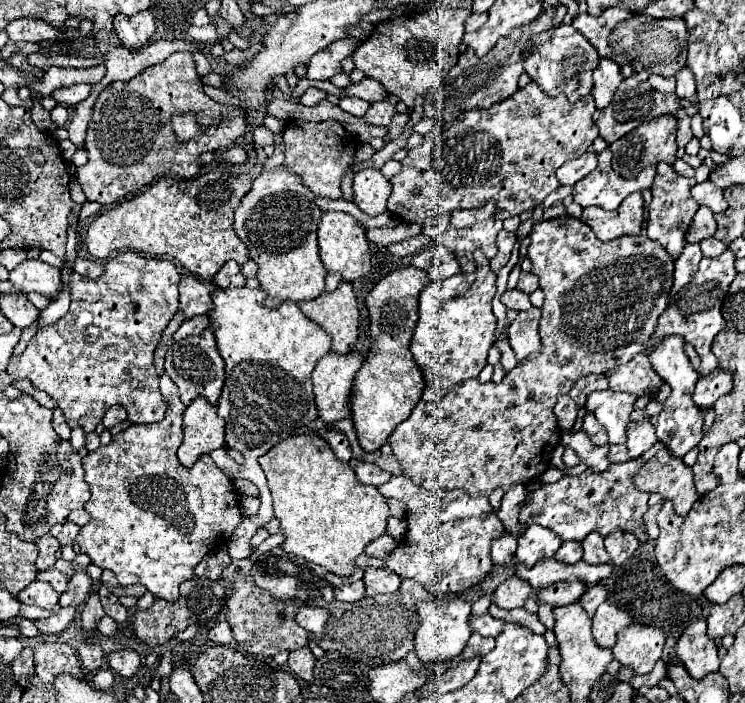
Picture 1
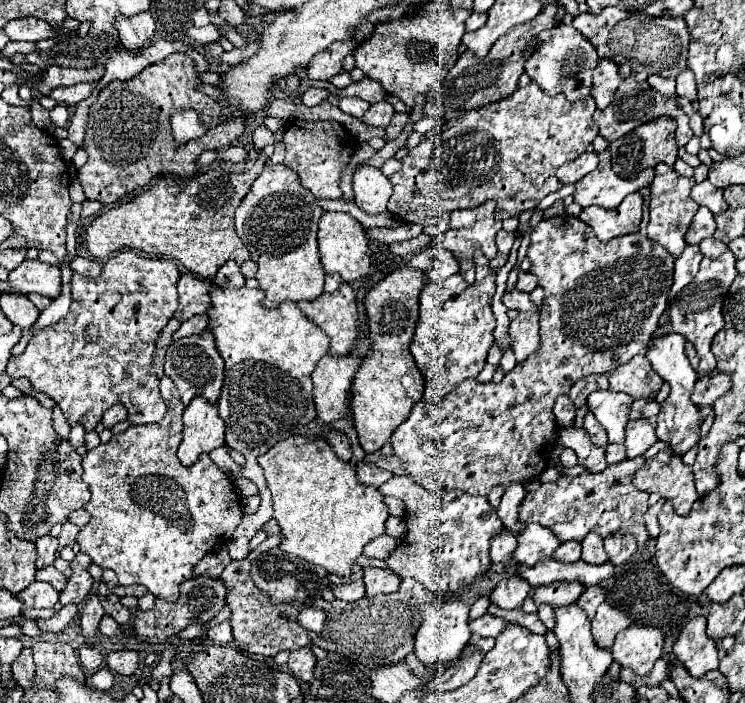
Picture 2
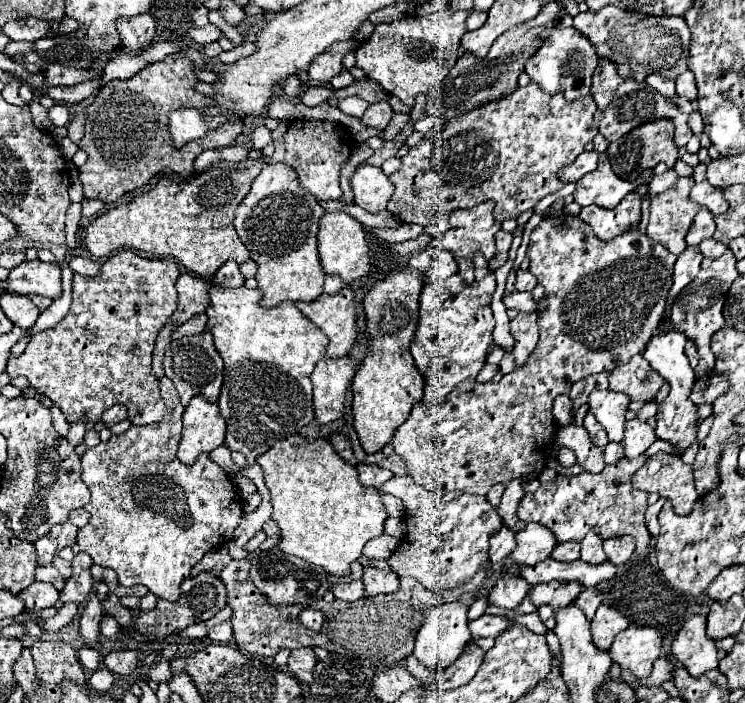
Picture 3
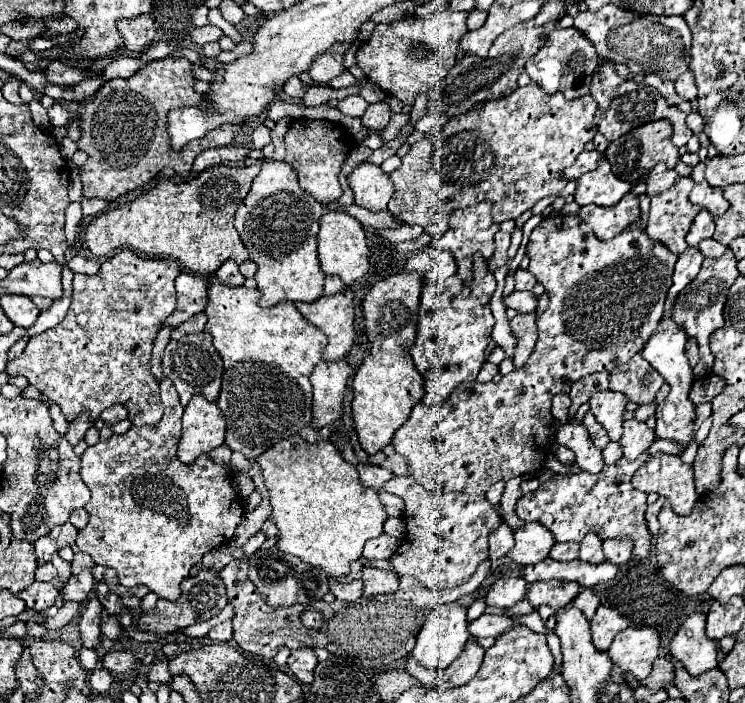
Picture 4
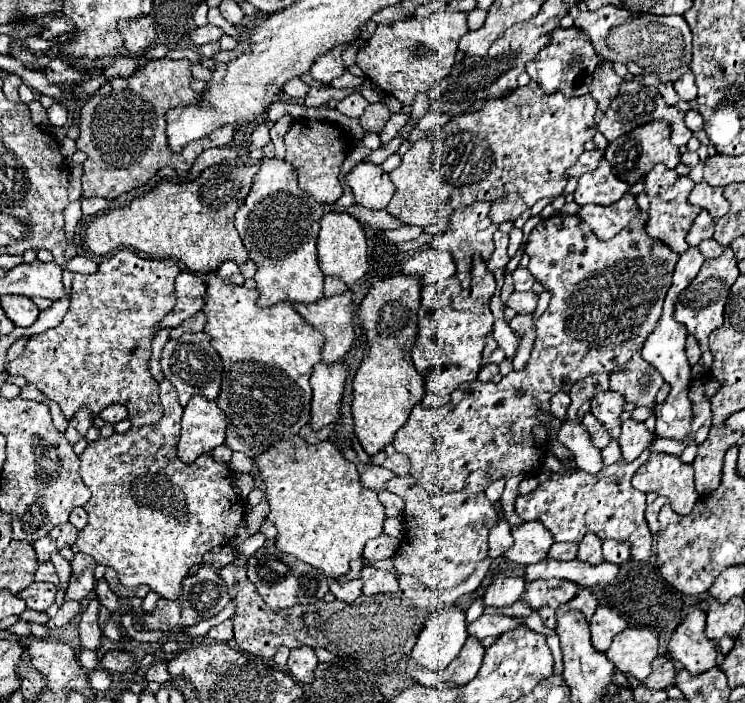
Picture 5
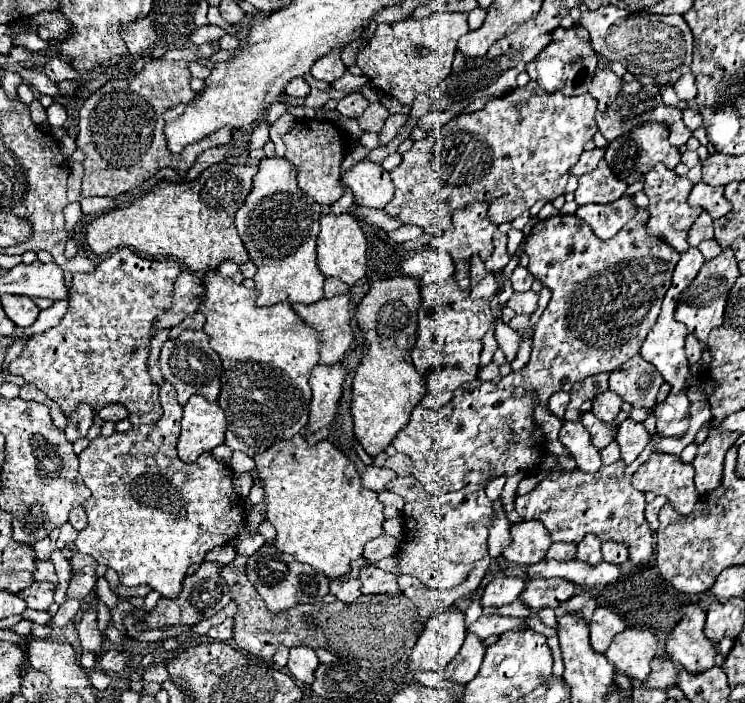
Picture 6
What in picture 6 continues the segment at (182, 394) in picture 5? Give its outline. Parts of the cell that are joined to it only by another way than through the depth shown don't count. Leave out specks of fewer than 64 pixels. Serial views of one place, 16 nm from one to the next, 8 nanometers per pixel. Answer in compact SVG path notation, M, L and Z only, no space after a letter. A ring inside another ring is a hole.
M184 330L178 338L168 340L160 350L160 370L166 382L170 382L178 392L178 402L186 406L188 398L194 394L206 400L216 400L220 392L222 362L220 356L210 348L208 334L204 330Z

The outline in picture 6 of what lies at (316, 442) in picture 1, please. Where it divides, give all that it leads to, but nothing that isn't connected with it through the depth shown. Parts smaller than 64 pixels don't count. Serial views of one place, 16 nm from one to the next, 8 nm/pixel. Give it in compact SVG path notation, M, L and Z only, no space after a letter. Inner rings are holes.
M296 434L290 440L280 440L262 454L256 454L254 462L256 476L264 486L266 520L276 528L274 546L284 554L294 556L294 560L310 564L328 578L338 578L350 572L350 562L362 556L364 544L382 534L384 506L374 490L366 490L360 484L360 474L354 464L330 442L320 440L316 444L308 444L300 434Z

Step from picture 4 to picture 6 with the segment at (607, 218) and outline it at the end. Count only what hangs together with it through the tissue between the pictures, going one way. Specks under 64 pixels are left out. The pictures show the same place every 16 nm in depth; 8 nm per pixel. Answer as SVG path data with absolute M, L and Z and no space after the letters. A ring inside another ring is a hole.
M622 196L616 200L616 204L588 204L578 206L576 210L576 216L586 220L600 240L612 238L634 214L636 206L632 204L630 196Z

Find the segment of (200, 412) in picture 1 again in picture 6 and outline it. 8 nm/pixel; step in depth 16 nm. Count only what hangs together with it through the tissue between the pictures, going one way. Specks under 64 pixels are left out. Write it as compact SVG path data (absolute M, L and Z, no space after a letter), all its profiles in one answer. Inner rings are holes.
M192 396L184 406L182 432L178 440L178 456L184 462L194 462L202 452L224 442L226 416L218 402L208 402L204 396Z

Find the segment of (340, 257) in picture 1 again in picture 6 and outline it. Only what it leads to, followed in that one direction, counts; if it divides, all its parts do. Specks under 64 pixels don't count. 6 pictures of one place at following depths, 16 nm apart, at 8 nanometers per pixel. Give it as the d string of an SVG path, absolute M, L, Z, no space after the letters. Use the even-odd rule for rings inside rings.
M352 214L320 216L320 234L316 252L318 252L318 268L324 276L340 278L348 286L354 286L366 274L366 236Z

